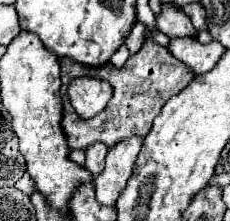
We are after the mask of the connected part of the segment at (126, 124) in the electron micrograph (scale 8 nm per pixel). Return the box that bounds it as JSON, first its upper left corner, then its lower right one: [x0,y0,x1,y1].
[60,41,194,149]

